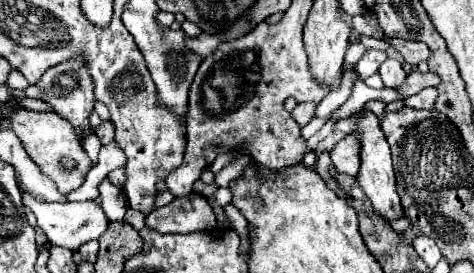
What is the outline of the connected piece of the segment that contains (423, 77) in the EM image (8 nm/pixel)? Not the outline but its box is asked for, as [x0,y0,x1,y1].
[394,71,440,97]

